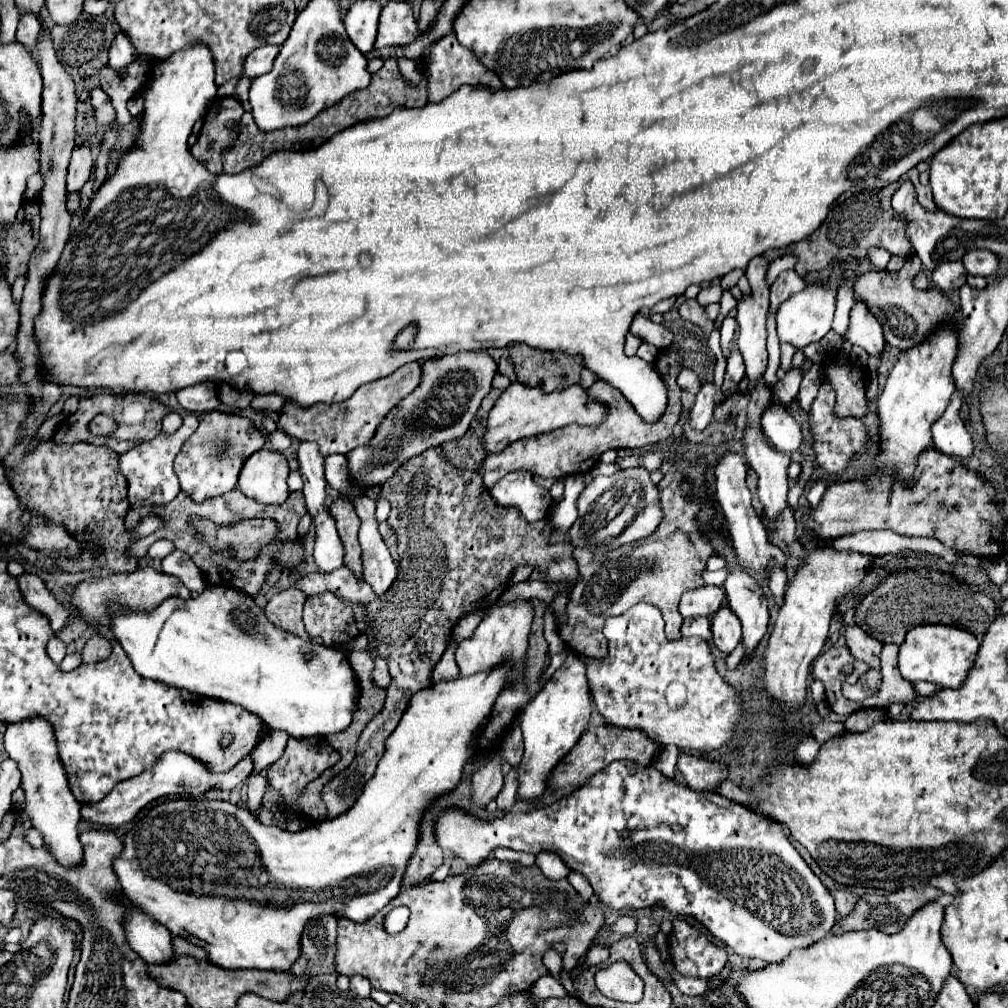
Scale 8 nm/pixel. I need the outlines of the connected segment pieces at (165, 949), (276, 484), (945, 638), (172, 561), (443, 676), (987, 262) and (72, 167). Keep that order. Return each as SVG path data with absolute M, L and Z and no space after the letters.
M129 907L125 913L125 933L131 949L143 955L149 965L167 965L175 955L167 927L141 915L135 907Z
M259 449L243 465L239 489L259 503L281 505L289 497L287 475L289 463L283 453Z
M917 625L907 633L905 643L899 649L899 673L911 683L931 681L939 687L955 689L967 679L977 653L979 641L969 631L951 625Z
M173 551L163 561L163 571L181 579L181 583L191 591L203 591L209 583L203 571L193 563L193 559L183 551Z
M449 643L449 645L447 645L441 661L439 661L439 663L435 665L435 669L433 669L433 683L457 679L459 669L457 669L457 663L455 663L455 657L453 657L455 651L457 651L457 647L459 647L459 643Z
M971 249L963 257L963 265L969 275L995 277L999 273L999 257L989 249Z
M77 147L71 155L71 163L69 163L69 169L67 169L67 193L79 191L89 181L91 167L93 167L91 151Z

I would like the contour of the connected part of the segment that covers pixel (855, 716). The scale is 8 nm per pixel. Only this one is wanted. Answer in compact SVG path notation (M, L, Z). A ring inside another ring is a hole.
M861 709L847 717L845 729L847 731L867 731L883 719L887 719L887 713L883 709Z

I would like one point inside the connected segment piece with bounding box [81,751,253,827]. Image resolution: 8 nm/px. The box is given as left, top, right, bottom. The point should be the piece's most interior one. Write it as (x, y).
(175, 773)

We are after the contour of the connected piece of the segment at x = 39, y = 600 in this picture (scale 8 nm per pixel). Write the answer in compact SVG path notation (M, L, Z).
M23 573L17 581L19 581L19 589L21 589L21 595L23 595L25 603L31 609L43 613L49 619L53 631L59 631L67 625L69 611L63 609L63 605L47 591L47 587L45 587L45 583L41 581L39 575Z

